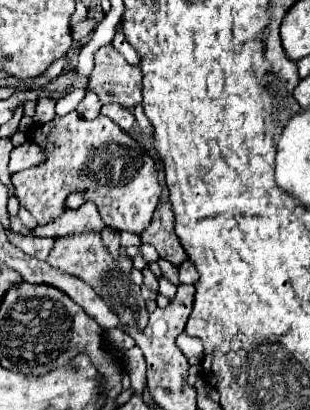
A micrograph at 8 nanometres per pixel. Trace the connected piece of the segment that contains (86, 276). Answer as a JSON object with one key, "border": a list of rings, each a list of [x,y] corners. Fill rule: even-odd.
{"border":[[[88,232],[88,234],[74,234],[74,236],[64,236],[64,238],[56,238],[56,244],[46,260],[50,266],[78,276],[80,280],[84,280],[86,284],[90,284],[94,288],[94,292],[112,308],[112,312],[122,320],[122,324],[126,324],[128,328],[138,326],[144,328],[148,324],[148,310],[144,304],[144,298],[140,296],[140,286],[136,286],[130,280],[130,270],[132,270],[132,260],[126,256],[120,256],[118,260],[114,260],[104,244],[98,232]]]}

